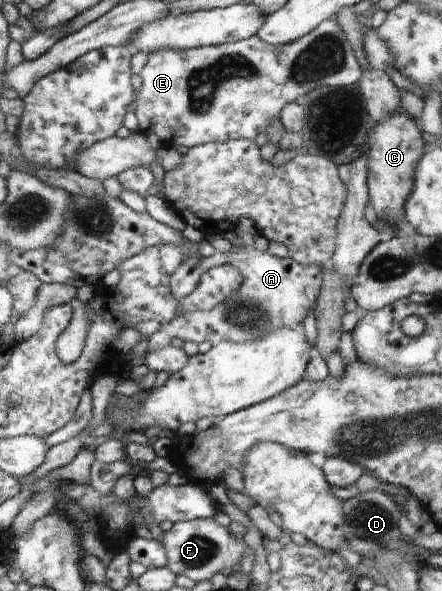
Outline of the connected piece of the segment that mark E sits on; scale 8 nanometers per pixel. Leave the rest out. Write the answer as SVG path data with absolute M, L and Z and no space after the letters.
M335 18L323 20L308 34L291 43L271 45L258 35L233 43L189 49L166 47L147 52L148 60L140 76L142 87L135 96L134 107L139 130L144 136L154 135L162 146L197 147L221 143L227 139L255 140L268 125L279 118L286 103L294 103L300 95L320 86L348 86L361 79L363 70L350 42Z

